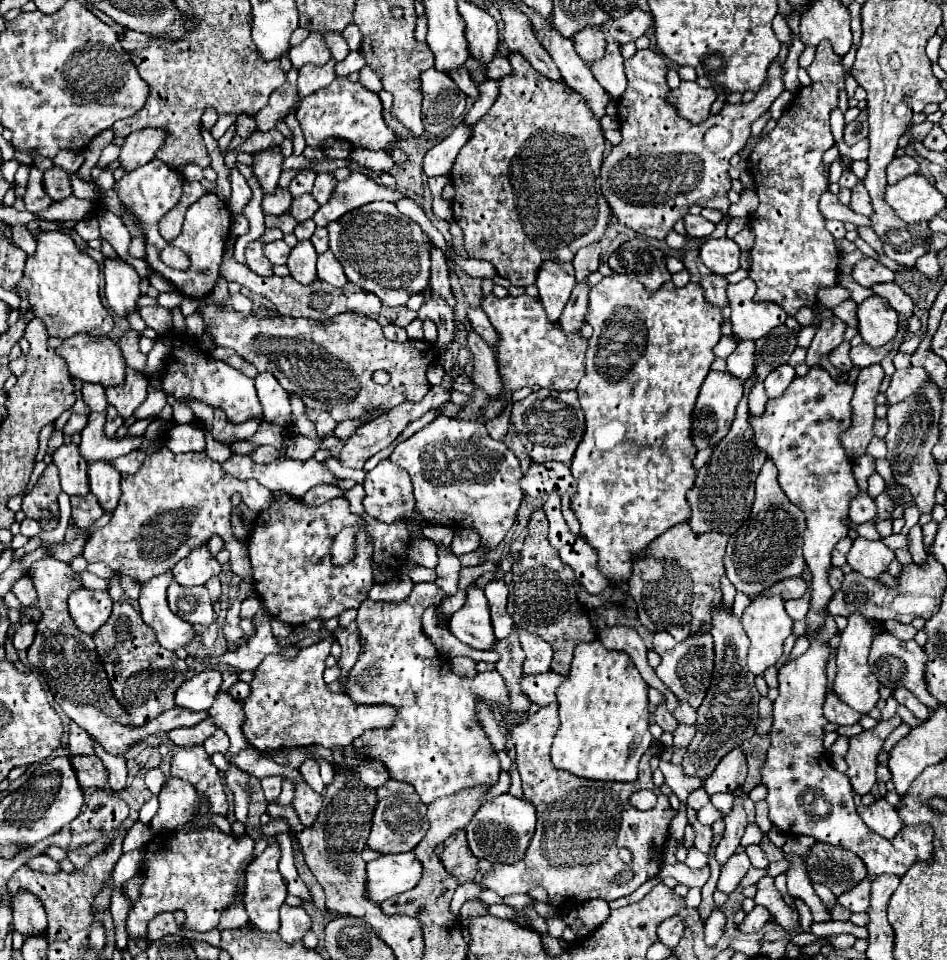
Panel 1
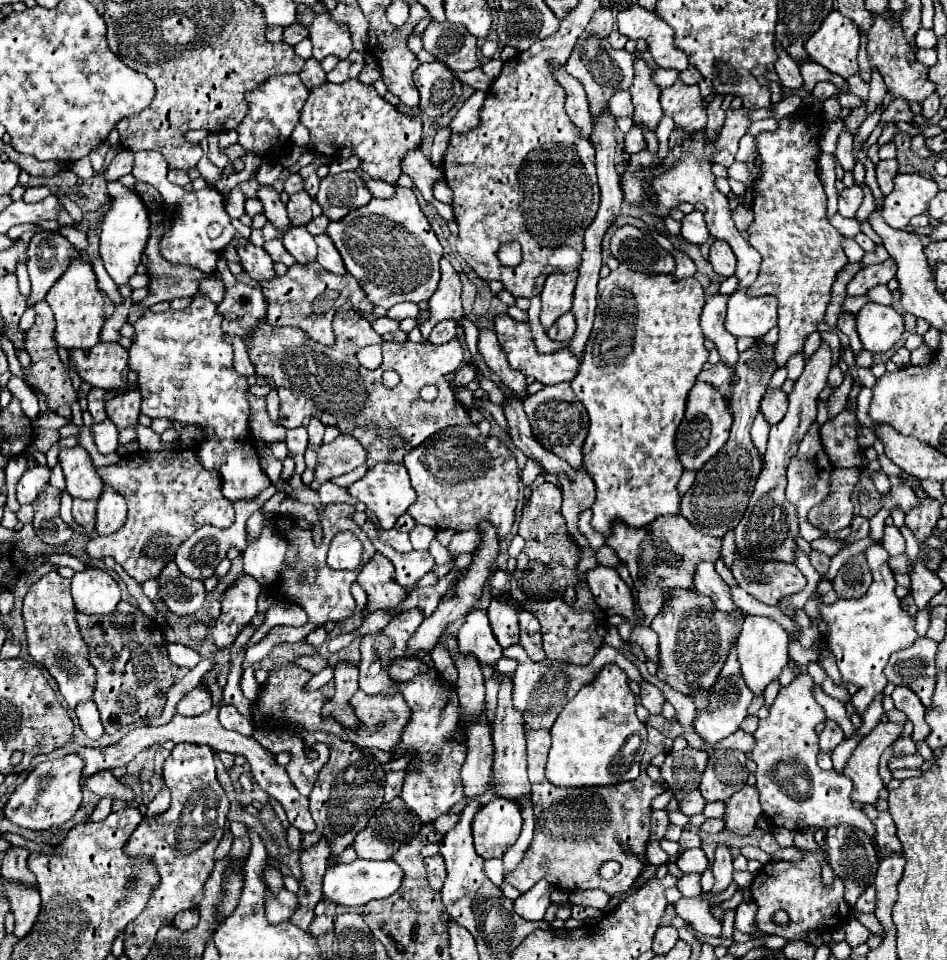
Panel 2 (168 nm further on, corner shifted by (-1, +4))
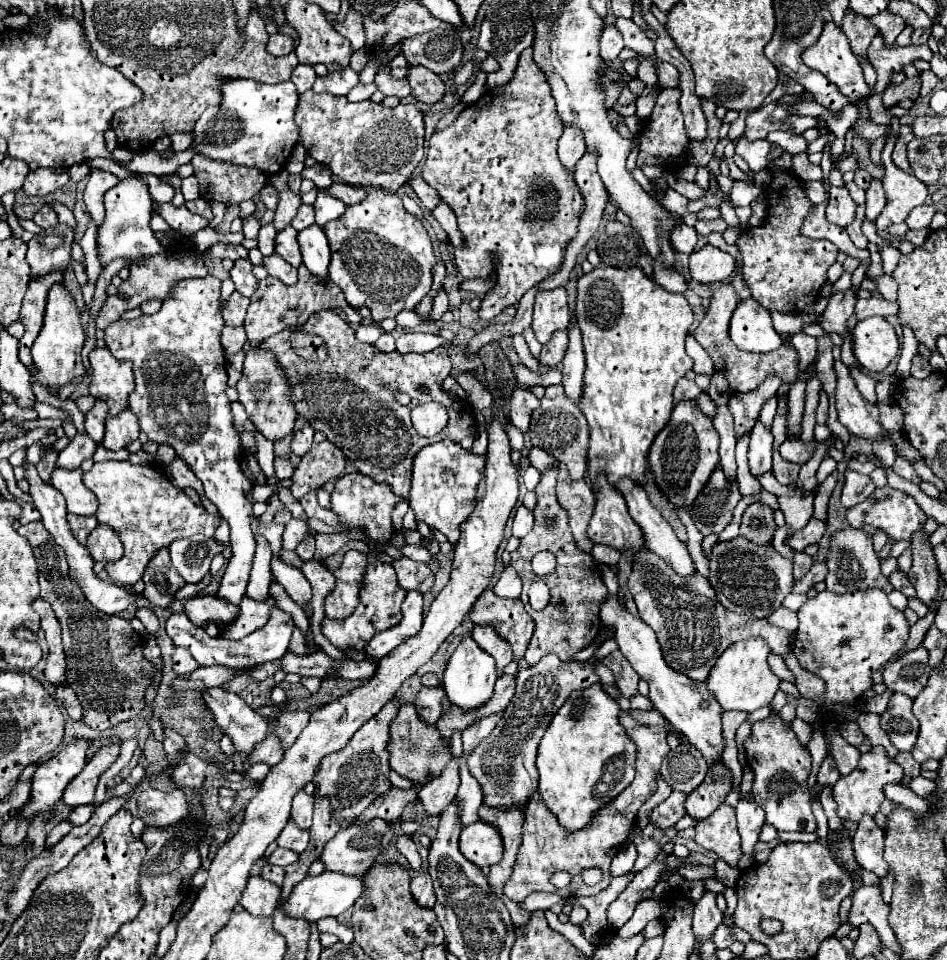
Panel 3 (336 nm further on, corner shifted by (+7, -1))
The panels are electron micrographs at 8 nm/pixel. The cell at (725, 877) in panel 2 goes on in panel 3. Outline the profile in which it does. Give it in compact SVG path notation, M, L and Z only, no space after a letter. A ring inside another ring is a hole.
M705 891L705 895L695 903L693 911L693 935L697 941L707 941L713 937L723 913L715 905L715 893Z

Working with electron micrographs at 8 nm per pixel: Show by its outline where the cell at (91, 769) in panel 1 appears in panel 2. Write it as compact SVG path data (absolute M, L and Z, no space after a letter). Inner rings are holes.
M103 770L103 772L97 772L93 776L87 776L83 780L85 788L89 788L91 792L95 792L97 796L113 796L113 800L125 800L125 802L131 802L135 796L129 788L125 788L113 774L111 770Z

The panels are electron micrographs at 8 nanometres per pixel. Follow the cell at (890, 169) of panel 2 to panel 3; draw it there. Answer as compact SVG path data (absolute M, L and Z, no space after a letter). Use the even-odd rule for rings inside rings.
M871 181L871 187L867 189L867 219L871 223L875 223L875 219L881 215L883 207L885 207L885 193L881 189L881 181Z

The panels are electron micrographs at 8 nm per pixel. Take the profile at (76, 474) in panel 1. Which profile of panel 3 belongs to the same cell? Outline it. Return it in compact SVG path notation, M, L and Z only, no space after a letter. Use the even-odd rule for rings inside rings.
M55 469L51 475L51 483L63 493L67 501L67 511L75 515L95 515L97 501L95 495L83 485L81 469Z

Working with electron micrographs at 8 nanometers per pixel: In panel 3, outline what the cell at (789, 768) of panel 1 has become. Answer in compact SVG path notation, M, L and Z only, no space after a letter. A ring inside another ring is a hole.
M773 711L767 719L757 721L753 725L753 733L745 743L747 747L747 761L751 771L755 773L753 779L753 795L755 795L755 803L763 807L765 811L765 821L769 825L773 825L777 831L807 831L813 833L817 829L815 817L811 813L811 797L809 797L809 789L807 789L807 777L811 773L811 755L807 749L803 749L803 745L797 741L795 733L791 731L791 727L787 727L781 717Z

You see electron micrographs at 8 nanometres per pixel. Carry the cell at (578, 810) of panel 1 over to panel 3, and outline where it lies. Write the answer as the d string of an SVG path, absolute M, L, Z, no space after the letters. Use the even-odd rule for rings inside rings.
M639 725L635 729L629 729L627 735L637 747L637 775L635 775L633 783L615 801L611 801L611 805L607 805L607 809L603 809L603 813L599 813L599 817L595 817L595 821L591 821L591 825L587 825L587 829L581 829L579 833L567 833L565 829L559 829L559 821L555 821L555 817L551 817L551 813L547 813L547 807L543 805L543 801L539 801L539 795L535 793L535 797L531 797L531 805L527 805L527 813L525 813L519 855L517 855L517 861L513 867L513 875L505 885L505 895L511 901L519 903L529 893L535 893L535 891L555 893L555 887L549 885L549 879L555 871L567 871L573 875L573 881L569 887L557 889L557 895L561 895L565 899L567 897L581 897L581 895L595 895L609 885L611 859L605 855L605 851L609 847L619 847L621 843L627 841L627 833L635 825L637 807L643 805L649 799L649 795L655 791L661 763L669 753L669 745L665 739L667 737L665 727ZM591 867L597 867L603 871L601 883L597 883L593 887L585 885L583 879L579 877L583 869L591 869Z

